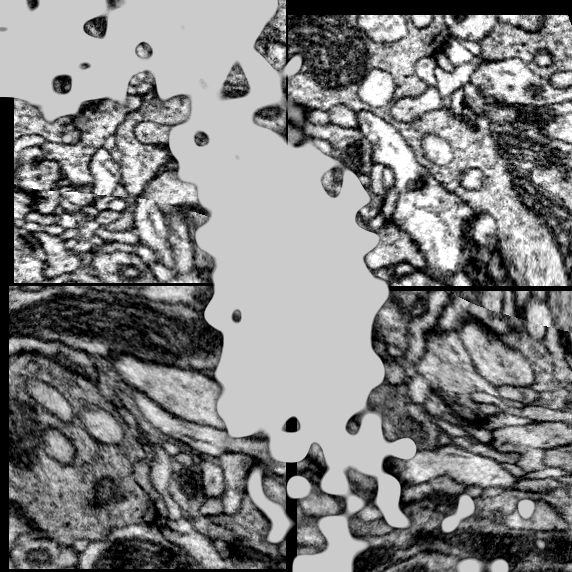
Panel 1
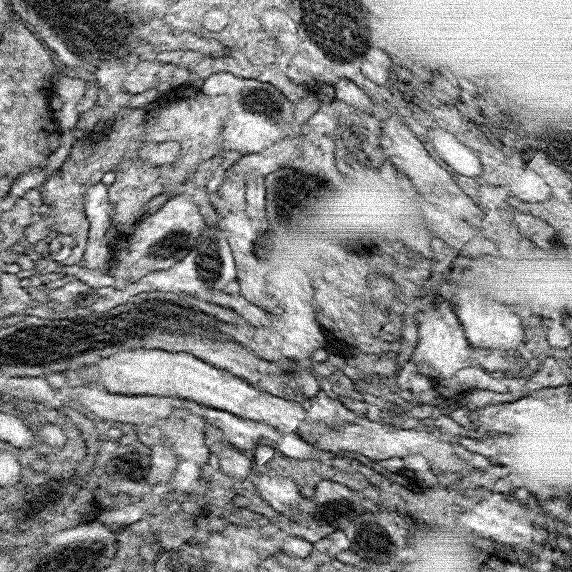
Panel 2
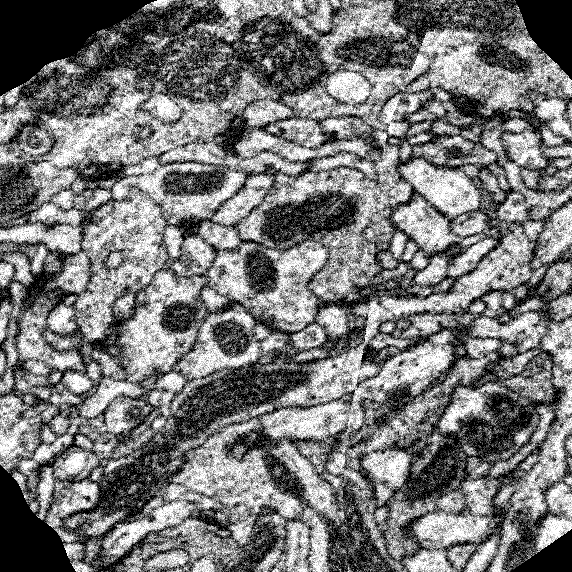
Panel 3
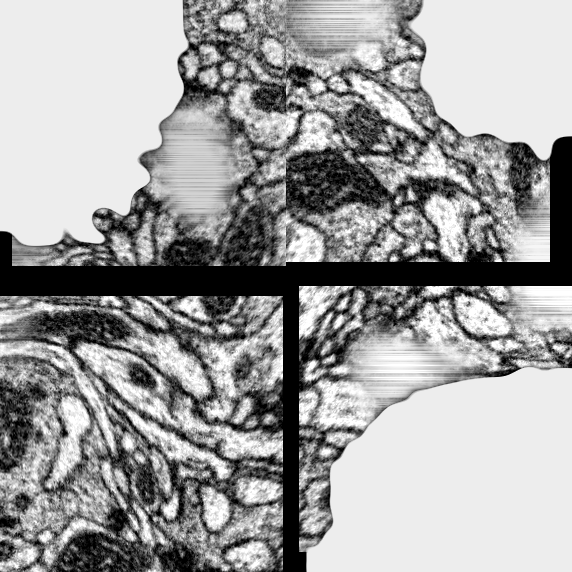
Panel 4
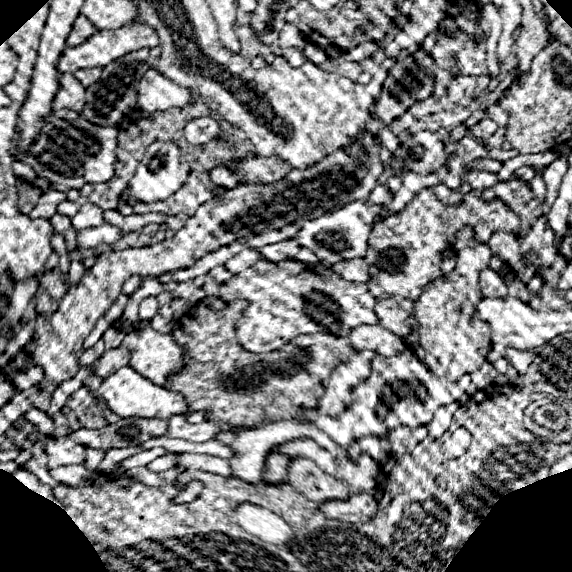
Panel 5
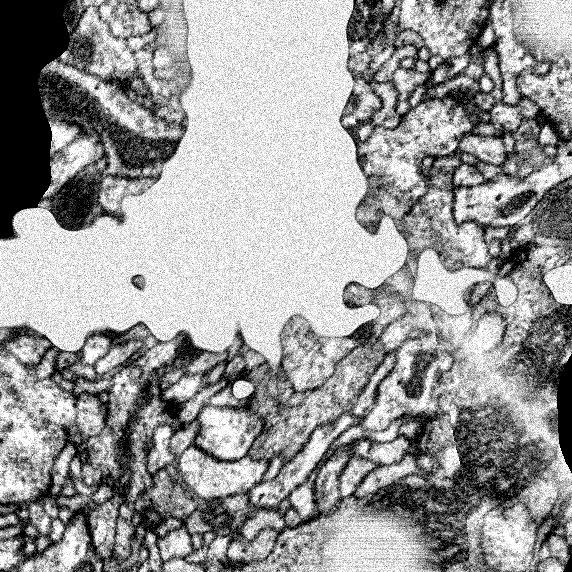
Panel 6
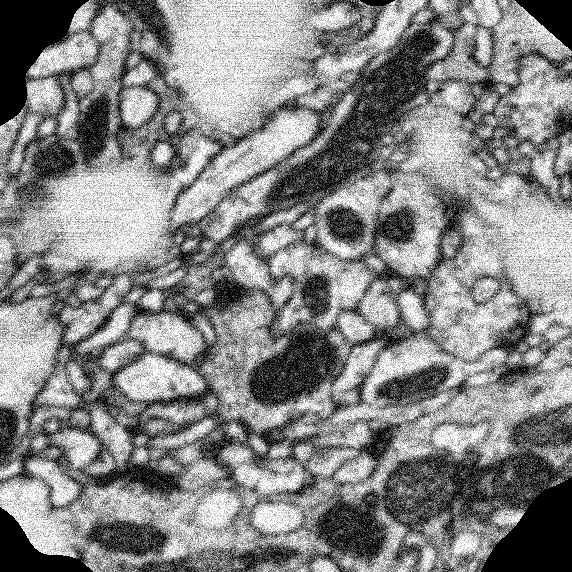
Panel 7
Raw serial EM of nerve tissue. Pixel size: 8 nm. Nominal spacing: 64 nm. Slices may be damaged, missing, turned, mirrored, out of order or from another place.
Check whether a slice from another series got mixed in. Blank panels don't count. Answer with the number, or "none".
none

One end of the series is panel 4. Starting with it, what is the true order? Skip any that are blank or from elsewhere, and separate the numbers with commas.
4, 1, 2, 7, 3, 5, 6

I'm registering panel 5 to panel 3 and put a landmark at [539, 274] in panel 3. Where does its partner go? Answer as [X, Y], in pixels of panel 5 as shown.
[33, 320]

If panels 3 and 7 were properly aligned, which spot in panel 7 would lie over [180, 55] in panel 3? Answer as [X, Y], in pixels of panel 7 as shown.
[440, 495]

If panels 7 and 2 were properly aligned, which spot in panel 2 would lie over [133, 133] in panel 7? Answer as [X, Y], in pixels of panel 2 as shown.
[296, 480]

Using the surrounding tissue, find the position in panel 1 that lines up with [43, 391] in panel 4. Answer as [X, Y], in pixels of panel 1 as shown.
[56, 398]

